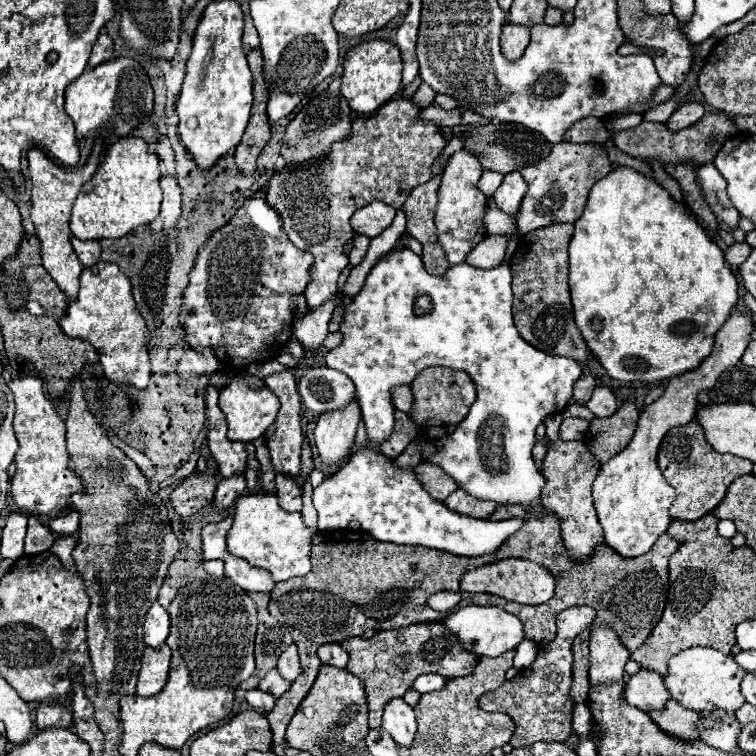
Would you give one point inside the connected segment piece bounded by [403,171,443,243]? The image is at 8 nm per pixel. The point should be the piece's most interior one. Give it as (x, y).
(419, 209)

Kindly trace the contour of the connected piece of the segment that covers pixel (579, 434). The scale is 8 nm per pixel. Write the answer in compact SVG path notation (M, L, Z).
M567 417L567 419L563 419L563 423L561 423L559 435L561 435L561 439L565 439L565 441L583 439L587 427L589 427L589 421L587 421L587 419L581 419L581 417Z

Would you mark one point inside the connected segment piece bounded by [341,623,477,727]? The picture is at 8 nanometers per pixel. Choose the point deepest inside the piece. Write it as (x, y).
(387, 663)

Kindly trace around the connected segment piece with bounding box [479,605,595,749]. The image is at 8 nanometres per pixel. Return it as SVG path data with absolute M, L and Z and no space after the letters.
M569 607L557 617L557 639L539 649L537 659L525 671L519 671L517 677L505 681L501 687L483 693L479 697L479 707L483 711L503 711L515 721L515 733L511 737L511 747L529 747L537 741L567 741L571 735L571 713L573 699L569 695L571 689L571 643L573 639L587 627L591 627L595 619L595 611L591 607Z

